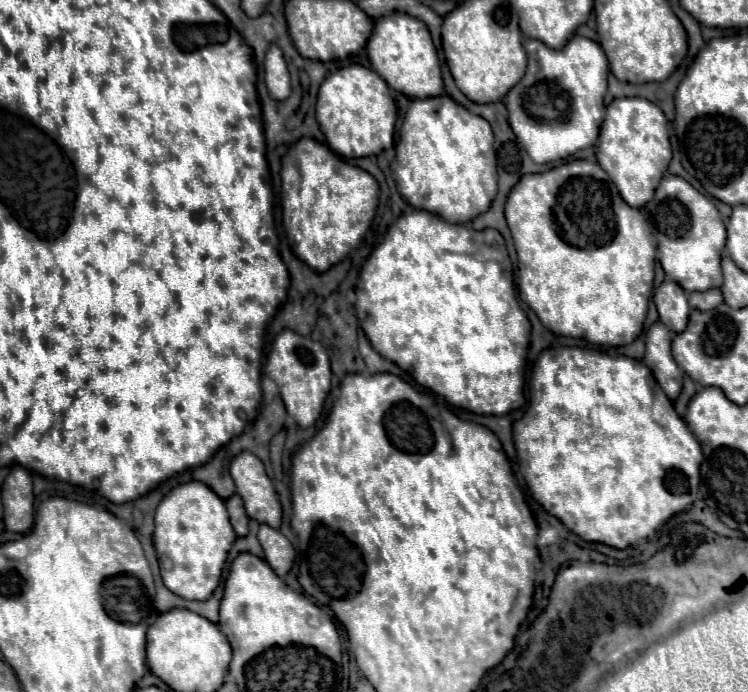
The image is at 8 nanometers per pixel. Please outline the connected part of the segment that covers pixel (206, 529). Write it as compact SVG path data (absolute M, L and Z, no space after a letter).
M192 480L186 484L180 484L172 488L158 504L156 514L154 514L154 548L160 560L160 572L162 580L168 590L176 592L178 596L186 600L208 600L214 588L220 582L222 576L222 566L226 562L228 550L232 542L236 540L236 534L232 530L232 524L228 520L228 510L224 500L212 492L204 482Z

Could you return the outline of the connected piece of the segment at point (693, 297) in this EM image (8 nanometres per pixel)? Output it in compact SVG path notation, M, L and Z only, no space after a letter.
M718 288L712 290L704 290L704 292L690 292L688 294L688 302L692 308L700 308L700 310L712 310L722 302L722 292Z

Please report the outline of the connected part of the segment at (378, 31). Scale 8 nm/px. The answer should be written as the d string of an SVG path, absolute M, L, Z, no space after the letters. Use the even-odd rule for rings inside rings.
M392 12L380 20L374 20L374 30L366 44L366 52L374 70L386 80L392 90L402 92L408 98L428 98L442 94L438 56L430 32L424 28L424 24L420 24L420 20L404 12Z

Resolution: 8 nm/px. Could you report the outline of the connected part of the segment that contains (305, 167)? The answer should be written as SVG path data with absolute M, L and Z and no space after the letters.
M300 138L282 156L282 218L294 254L324 272L346 258L362 240L378 206L378 182L366 170L348 164L326 144Z

